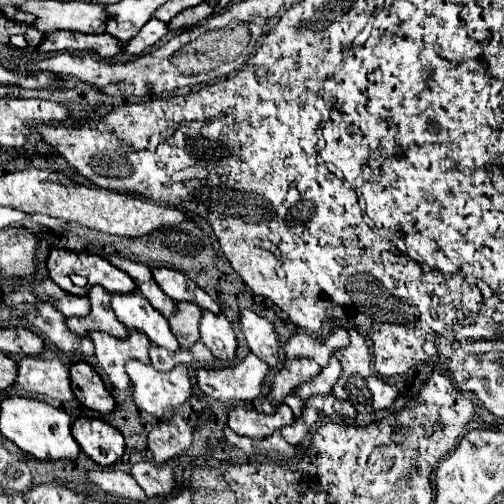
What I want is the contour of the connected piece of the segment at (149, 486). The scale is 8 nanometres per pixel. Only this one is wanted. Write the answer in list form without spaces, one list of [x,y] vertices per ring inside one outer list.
[[[139,462],[131,466],[131,476],[141,484],[141,488],[149,498],[169,496],[175,488],[171,466],[155,466],[155,464]]]

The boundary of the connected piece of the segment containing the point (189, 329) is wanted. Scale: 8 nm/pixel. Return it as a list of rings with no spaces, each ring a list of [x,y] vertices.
[[[177,302],[177,316],[169,320],[169,326],[183,350],[191,350],[191,346],[201,340],[199,322],[201,322],[201,308],[197,304]]]

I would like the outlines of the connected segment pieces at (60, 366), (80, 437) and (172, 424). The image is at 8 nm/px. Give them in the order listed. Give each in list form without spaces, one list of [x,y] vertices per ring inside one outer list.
[[[39,356],[21,358],[17,384],[33,396],[57,398],[63,404],[75,400],[69,370],[59,358],[39,358]]]
[[[77,420],[73,424],[73,436],[81,450],[99,466],[115,464],[125,452],[123,434],[101,420]]]
[[[173,416],[169,422],[149,432],[147,444],[157,464],[171,462],[183,456],[193,444],[193,428],[181,416]]]

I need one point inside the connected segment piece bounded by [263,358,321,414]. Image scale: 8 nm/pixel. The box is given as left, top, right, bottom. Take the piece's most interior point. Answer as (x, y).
(296, 371)

